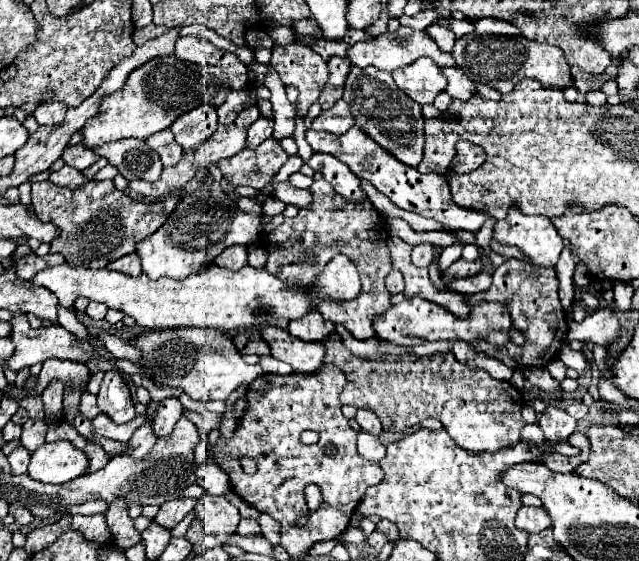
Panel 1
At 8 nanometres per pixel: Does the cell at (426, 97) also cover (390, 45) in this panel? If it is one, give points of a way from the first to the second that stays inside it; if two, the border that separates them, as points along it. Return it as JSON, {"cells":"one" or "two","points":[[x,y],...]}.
{"cells":"two","points":[[392,73],[396,69],[405,67],[422,57],[430,58],[441,68]]}

